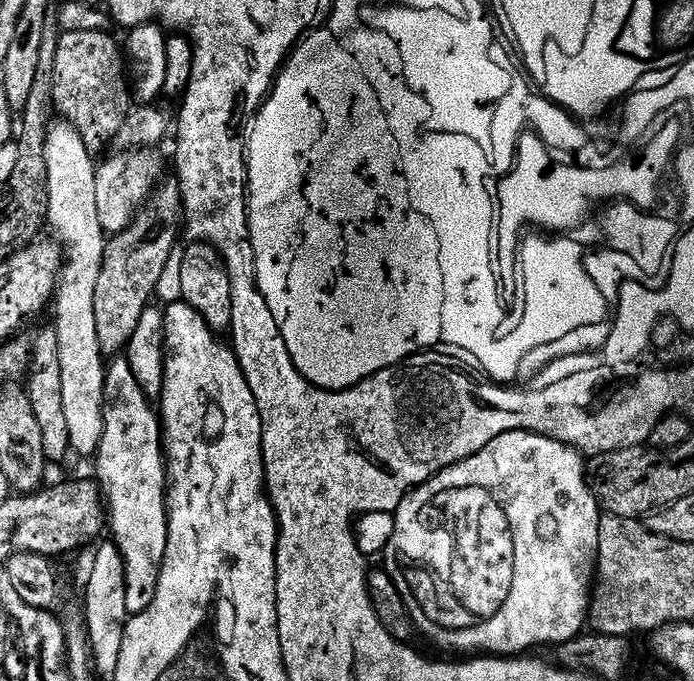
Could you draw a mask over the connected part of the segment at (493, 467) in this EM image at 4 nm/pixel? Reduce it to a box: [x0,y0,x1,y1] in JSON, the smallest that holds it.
[434,430,602,658]

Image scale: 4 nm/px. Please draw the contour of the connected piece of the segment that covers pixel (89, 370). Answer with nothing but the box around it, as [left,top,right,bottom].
[44,118,108,458]

